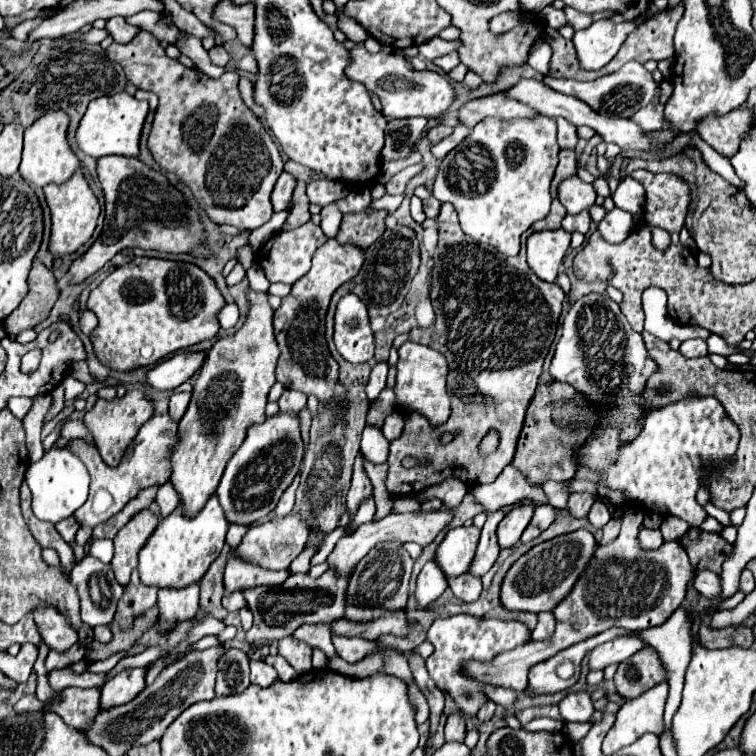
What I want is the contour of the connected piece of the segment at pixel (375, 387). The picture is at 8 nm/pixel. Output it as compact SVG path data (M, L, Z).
M386 362L374 364L374 368L370 372L368 386L366 386L366 396L368 396L370 404L374 404L378 400L378 396L380 396L380 392L384 390L384 386L386 386L386 374L388 374L388 364Z

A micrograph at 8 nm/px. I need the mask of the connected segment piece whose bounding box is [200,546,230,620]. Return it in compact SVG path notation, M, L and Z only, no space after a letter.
M224 546L224 550L220 552L220 558L214 560L214 564L208 568L208 572L200 580L200 610L210 612L220 620L224 620L228 614L220 604L220 600L224 596L222 574L224 574L228 556L230 556L230 546Z

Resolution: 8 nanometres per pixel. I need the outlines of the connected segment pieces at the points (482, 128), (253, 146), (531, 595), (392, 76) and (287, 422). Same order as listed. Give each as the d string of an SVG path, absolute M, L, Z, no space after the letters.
M538 116L534 120L502 120L486 118L472 128L472 134L450 156L444 156L434 178L432 196L450 202L460 218L462 230L476 242L494 246L504 256L520 252L520 236L550 212L550 182L558 164L560 146L556 142L556 120Z
M140 32L128 44L112 42L106 50L106 56L124 68L128 82L132 82L136 88L150 90L160 98L152 132L148 138L148 148L154 160L164 170L174 172L178 174L180 180L184 180L184 184L192 190L198 204L204 206L206 214L216 224L232 224L242 232L252 232L262 224L266 224L274 214L270 204L270 194L278 176L282 174L284 162L278 146L262 126L260 118L242 102L238 90L240 76L236 72L224 72L220 78L214 80L196 68L186 68L178 60L168 58L160 42L150 32Z
M576 530L530 548L506 572L500 590L500 604L508 612L540 614L552 610L554 604L558 604L572 590L574 582L590 562L594 548L596 540L588 530Z
M364 46L350 50L350 66L346 68L346 76L354 82L366 86L368 92L376 94L382 102L384 114L388 118L410 118L410 116L438 116L452 104L454 88L448 80L444 80L438 72L418 72L412 64L400 54L370 54Z
M278 412L262 424L252 426L246 432L246 440L228 460L220 486L216 490L220 504L226 512L226 520L232 524L246 524L264 518L276 508L284 490L292 484L300 472L304 458L304 444L300 436L300 418L290 412Z

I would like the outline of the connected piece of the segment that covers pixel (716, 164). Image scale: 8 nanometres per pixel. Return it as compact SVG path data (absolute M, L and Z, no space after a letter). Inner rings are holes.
M694 130L689 131L688 133L690 133L691 136L691 145L694 145L702 151L703 158L709 167L730 184L738 189L743 189L745 184L735 173L735 170L730 163L730 159L717 153L711 146L704 142Z

